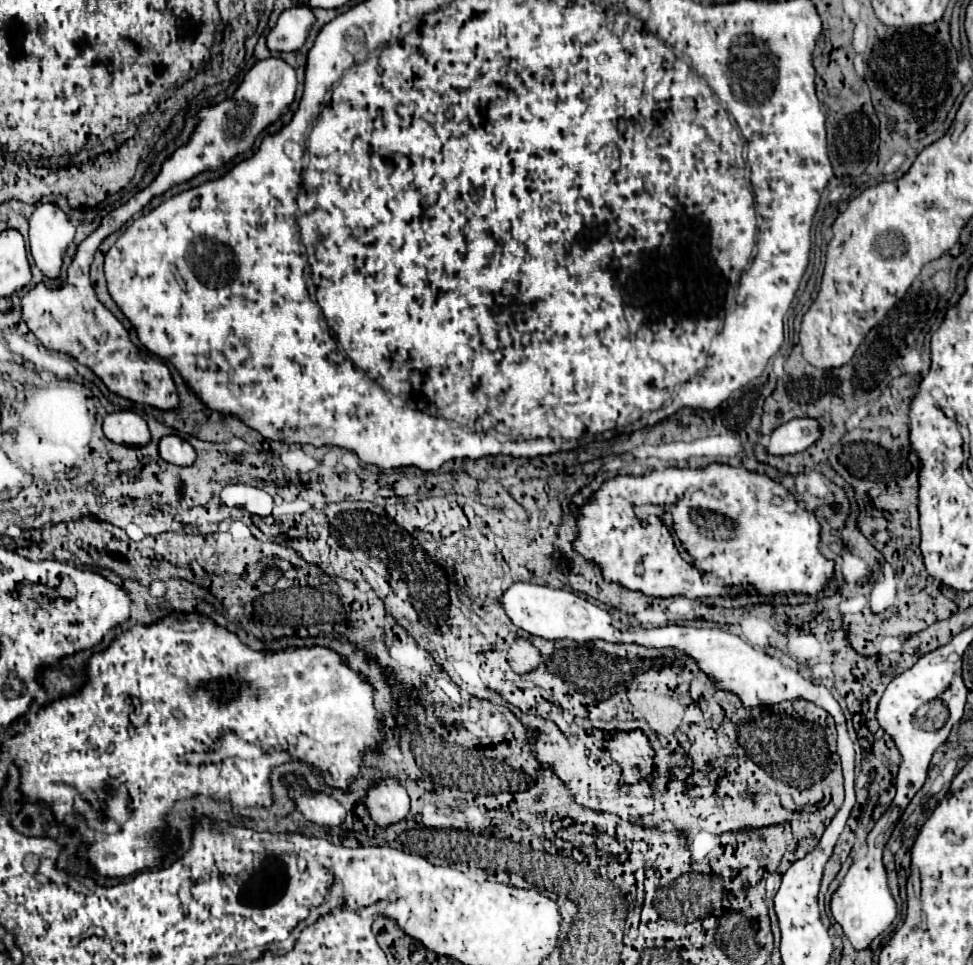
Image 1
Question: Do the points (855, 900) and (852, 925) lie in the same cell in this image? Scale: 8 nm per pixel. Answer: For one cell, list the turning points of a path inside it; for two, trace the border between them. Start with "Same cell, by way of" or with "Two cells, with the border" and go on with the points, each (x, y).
Same cell, by way of (848, 924)

